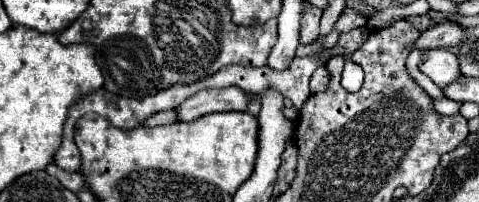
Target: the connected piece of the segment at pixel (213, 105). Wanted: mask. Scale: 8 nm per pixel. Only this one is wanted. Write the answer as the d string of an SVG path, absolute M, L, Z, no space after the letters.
M233 85L225 89L201 89L175 107L175 113L177 121L193 121L201 115L217 111L247 111L247 105L249 99L245 91Z

